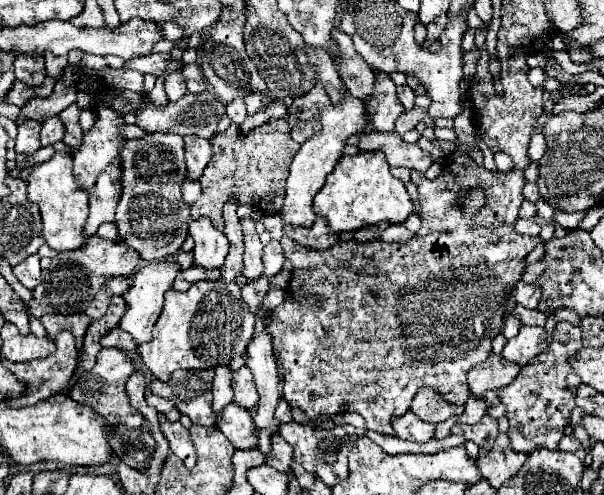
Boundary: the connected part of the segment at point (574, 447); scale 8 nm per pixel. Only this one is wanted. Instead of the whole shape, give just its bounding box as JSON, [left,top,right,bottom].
[558,435,586,461]

